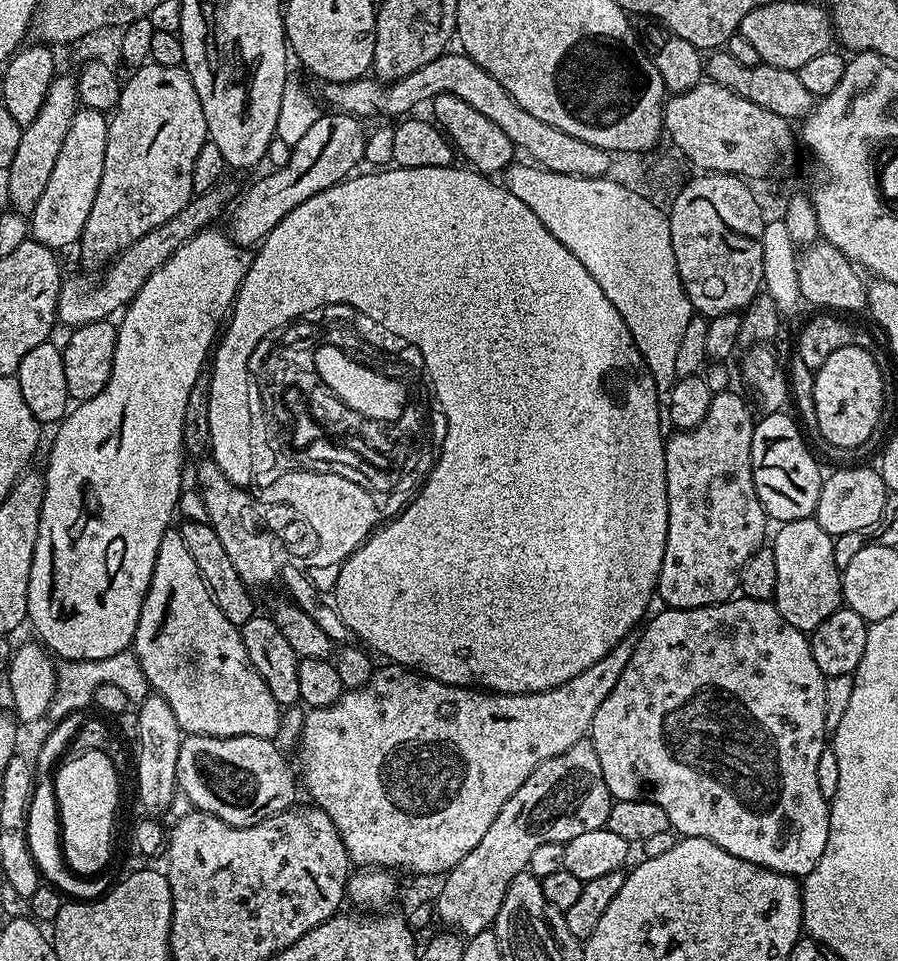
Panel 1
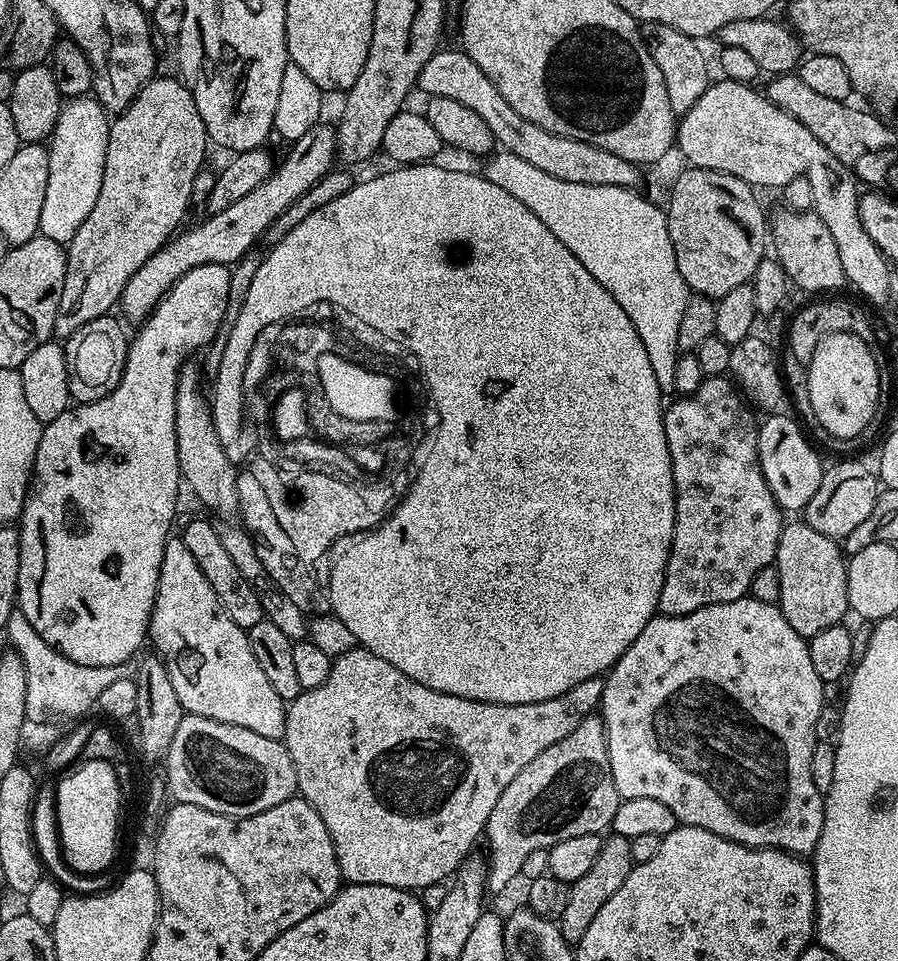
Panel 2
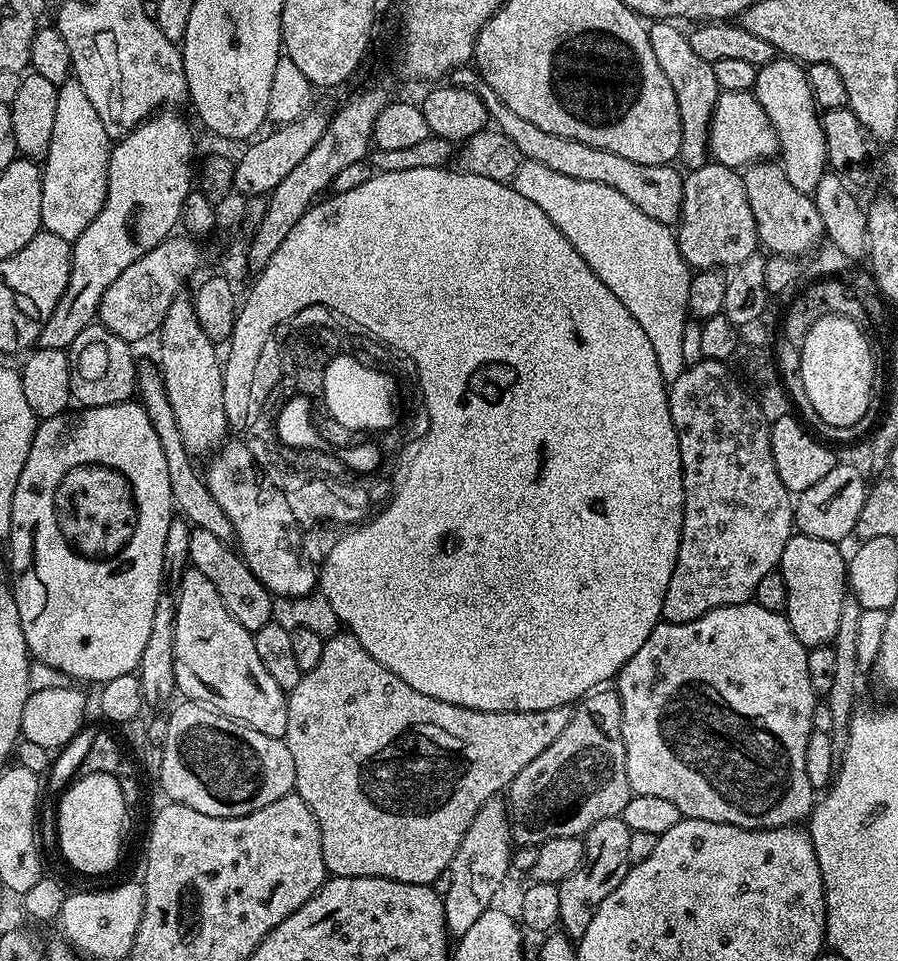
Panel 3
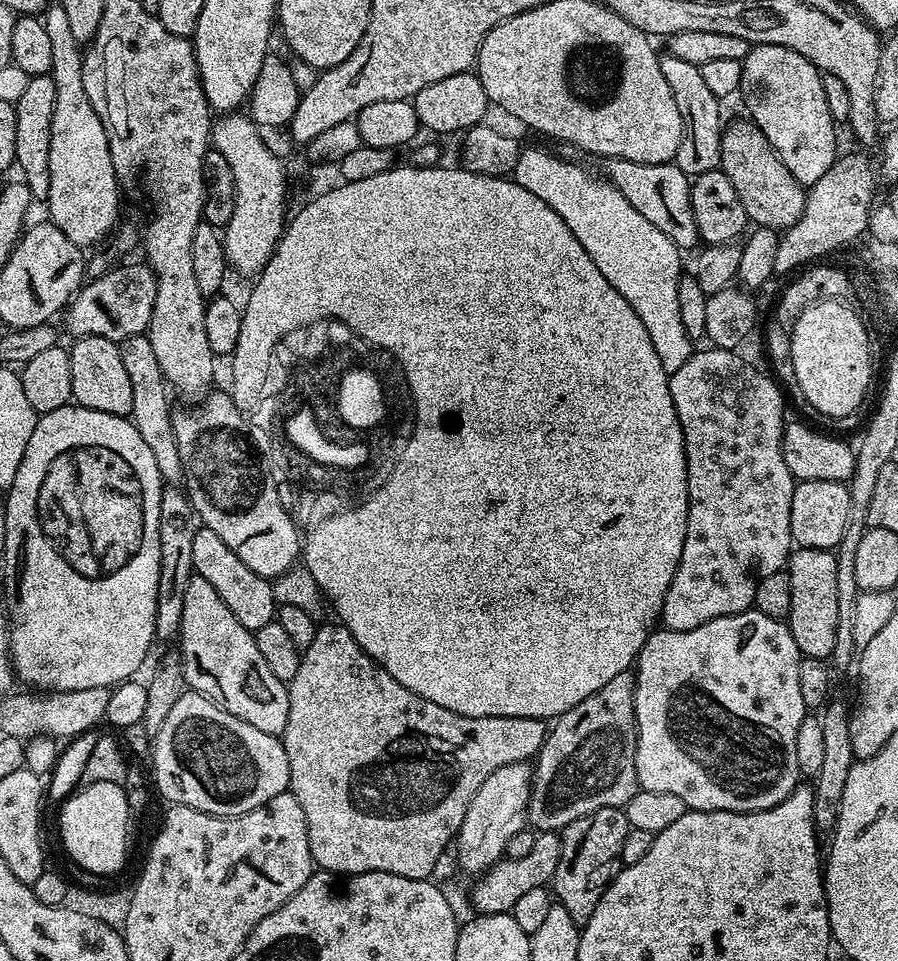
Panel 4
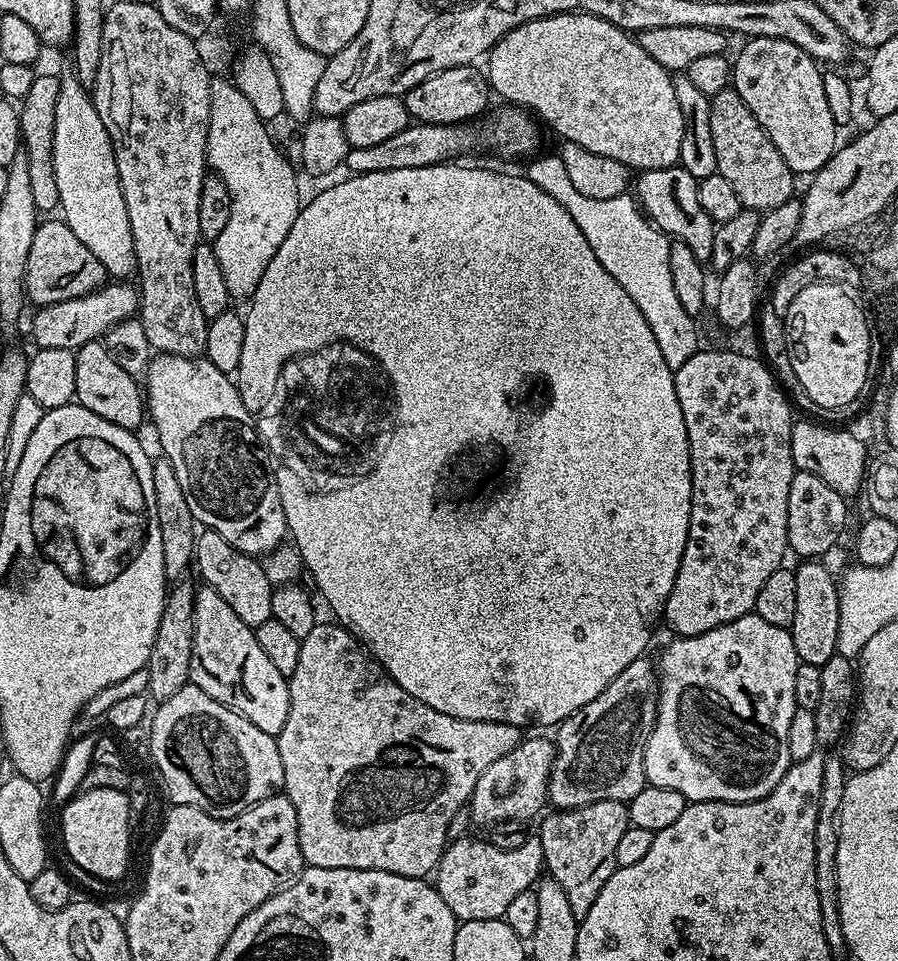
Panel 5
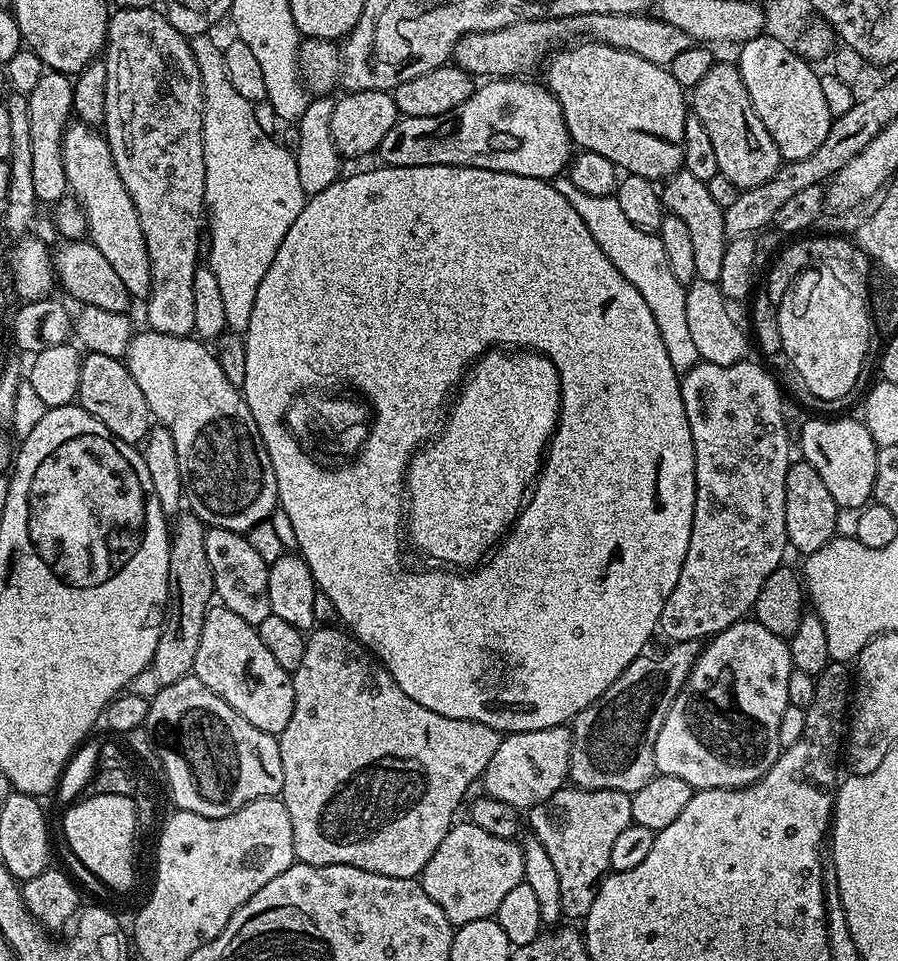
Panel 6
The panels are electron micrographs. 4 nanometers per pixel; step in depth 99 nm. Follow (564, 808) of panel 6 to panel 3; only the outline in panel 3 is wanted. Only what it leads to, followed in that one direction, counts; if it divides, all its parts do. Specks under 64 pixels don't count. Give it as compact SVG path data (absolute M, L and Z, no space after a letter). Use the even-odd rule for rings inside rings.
M620 816L602 818L602 822L594 822L594 826L584 833L584 863L558 885L559 927L569 940L580 941L582 934L586 934L586 929L590 927L598 906L602 906L618 882L626 878L630 867L631 833Z

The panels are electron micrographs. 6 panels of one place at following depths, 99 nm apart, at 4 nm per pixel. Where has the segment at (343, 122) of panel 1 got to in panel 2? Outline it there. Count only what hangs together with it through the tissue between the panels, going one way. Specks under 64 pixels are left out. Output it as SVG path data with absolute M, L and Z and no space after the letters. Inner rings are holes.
M325 122L313 125L306 134L291 141L289 148L292 149L285 154L281 164L279 161L273 167L272 173L268 175L266 182L262 182L262 186L254 186L254 190L250 190L250 194L244 195L239 202L234 202L234 206L226 206L226 210L211 213L207 217L209 220L204 220L193 228L185 227L179 235L156 251L133 274L130 282L126 282L122 290L118 308L119 311L124 311L123 319L136 320L135 322L145 320L155 310L158 301L171 290L174 282L178 282L182 274L194 270L194 266L199 264L233 266L247 252L253 251L270 224L292 203L297 202L298 198L302 198L324 175L332 171L338 160L336 131L332 124L328 125Z

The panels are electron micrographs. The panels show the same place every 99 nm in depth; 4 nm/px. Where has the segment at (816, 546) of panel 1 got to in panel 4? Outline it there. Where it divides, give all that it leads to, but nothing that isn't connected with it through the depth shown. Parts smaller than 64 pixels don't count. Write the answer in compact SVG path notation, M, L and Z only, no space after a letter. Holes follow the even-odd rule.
M797 547L788 557L790 614L786 621L801 656L828 660L838 639L838 574L836 557L827 548Z

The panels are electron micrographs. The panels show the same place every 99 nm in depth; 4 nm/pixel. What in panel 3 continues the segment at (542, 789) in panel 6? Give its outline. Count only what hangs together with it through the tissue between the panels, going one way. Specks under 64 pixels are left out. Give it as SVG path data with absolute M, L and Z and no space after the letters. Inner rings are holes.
M493 798L485 802L482 810L474 814L470 830L462 838L458 850L448 867L446 881L448 889L443 889L444 918L449 937L458 938L482 918L487 908L493 907L496 891L510 876L510 865L514 851L512 821L508 815L508 805L503 799Z

